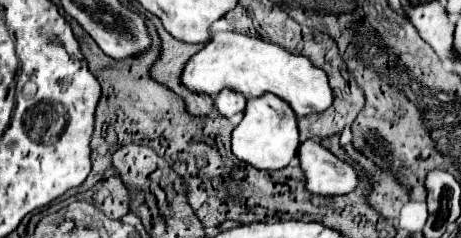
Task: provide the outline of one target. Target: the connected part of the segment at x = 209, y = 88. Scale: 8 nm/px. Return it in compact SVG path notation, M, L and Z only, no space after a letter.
M211 30L211 38L205 46L195 52L183 66L181 82L187 90L199 94L219 94L219 90L235 90L245 98L255 98L259 94L271 92L285 98L297 116L323 112L333 102L333 92L327 82L327 74L313 66L309 58L295 56L277 44L263 42L259 38L249 38L239 32L217 32Z

